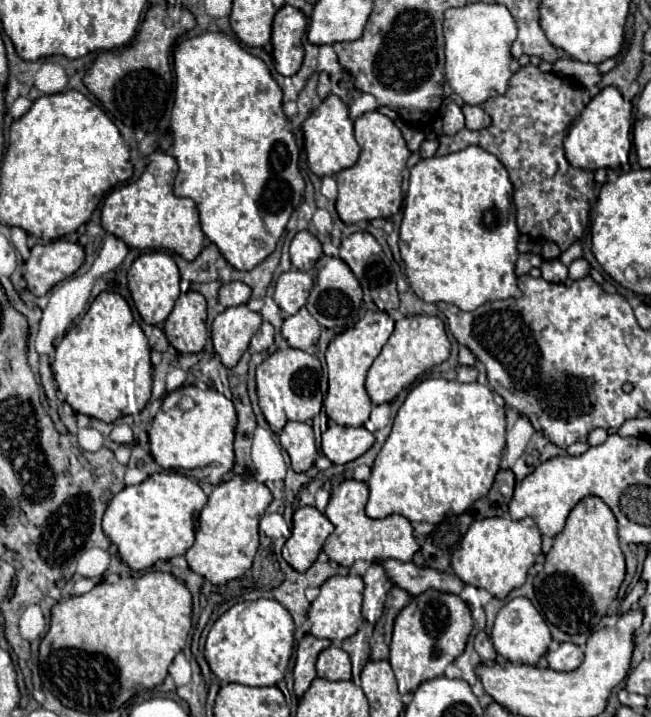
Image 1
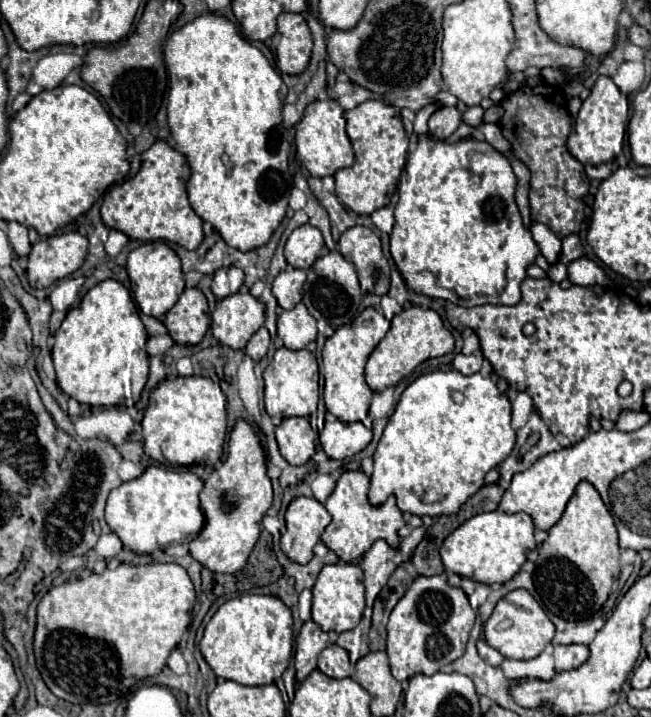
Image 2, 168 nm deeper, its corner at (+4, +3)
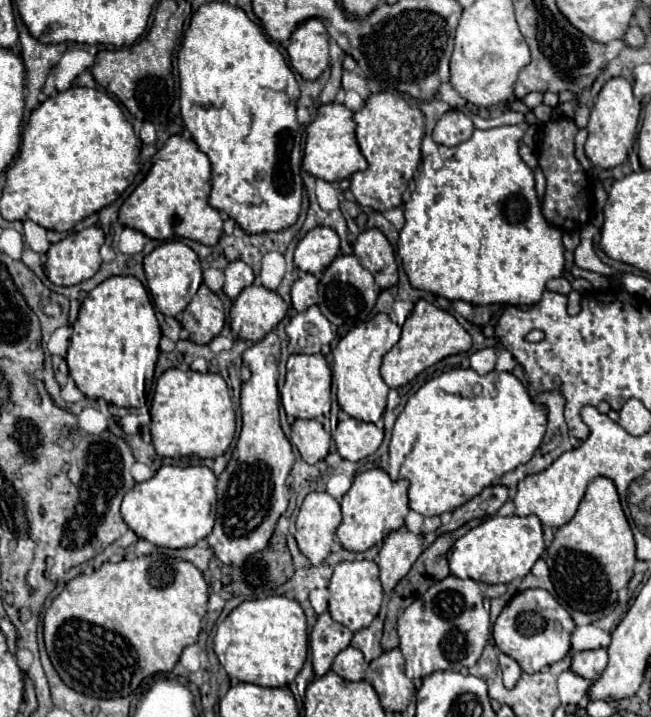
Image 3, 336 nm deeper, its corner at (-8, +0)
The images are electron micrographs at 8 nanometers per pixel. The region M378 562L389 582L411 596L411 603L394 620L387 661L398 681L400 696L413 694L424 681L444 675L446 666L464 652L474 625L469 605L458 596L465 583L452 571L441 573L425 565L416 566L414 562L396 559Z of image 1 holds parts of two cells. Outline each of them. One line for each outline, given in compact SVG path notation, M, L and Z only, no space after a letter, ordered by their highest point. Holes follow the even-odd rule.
M396 559L379 560L386 577L393 586L398 586L410 594L411 598L429 590L459 594L465 583L452 571L440 572L428 566L416 566L414 562L402 562Z
M429 590L411 598L411 603L404 607L404 610L400 611L394 620L393 637L387 660L390 662L390 666L392 666L396 681L398 681L397 687L400 696L405 693L413 694L424 681L444 675L446 666L454 662L461 655L461 652L464 652L473 625L471 609L467 603L460 599L458 594Z

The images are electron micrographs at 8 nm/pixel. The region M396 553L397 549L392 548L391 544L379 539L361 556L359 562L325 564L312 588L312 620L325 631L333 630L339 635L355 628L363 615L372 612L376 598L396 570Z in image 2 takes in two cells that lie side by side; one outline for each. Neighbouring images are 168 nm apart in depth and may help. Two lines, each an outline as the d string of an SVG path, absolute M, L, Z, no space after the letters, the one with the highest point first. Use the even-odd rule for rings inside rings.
M376 540L359 560L363 570L366 607L365 614L372 612L376 598L385 587L390 576L396 570L394 556L397 549L392 548L385 540Z
M360 562L327 563L322 567L312 588L311 618L325 631L333 630L337 634L352 630L365 615L366 599L363 570Z

